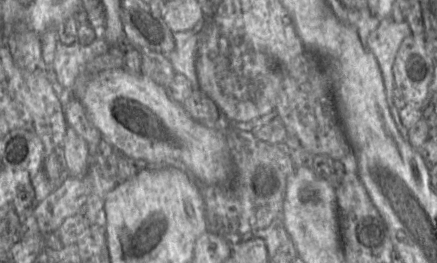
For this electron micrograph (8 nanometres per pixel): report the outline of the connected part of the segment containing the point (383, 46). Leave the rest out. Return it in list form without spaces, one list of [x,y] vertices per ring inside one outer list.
[[[388,17],[379,24],[367,40],[367,48],[374,54],[381,69],[390,112],[399,132],[406,140],[408,140],[409,130],[402,125],[399,112],[393,103],[393,91],[395,89],[393,65],[401,42],[412,35],[413,33],[406,21],[398,23],[392,17]]]

